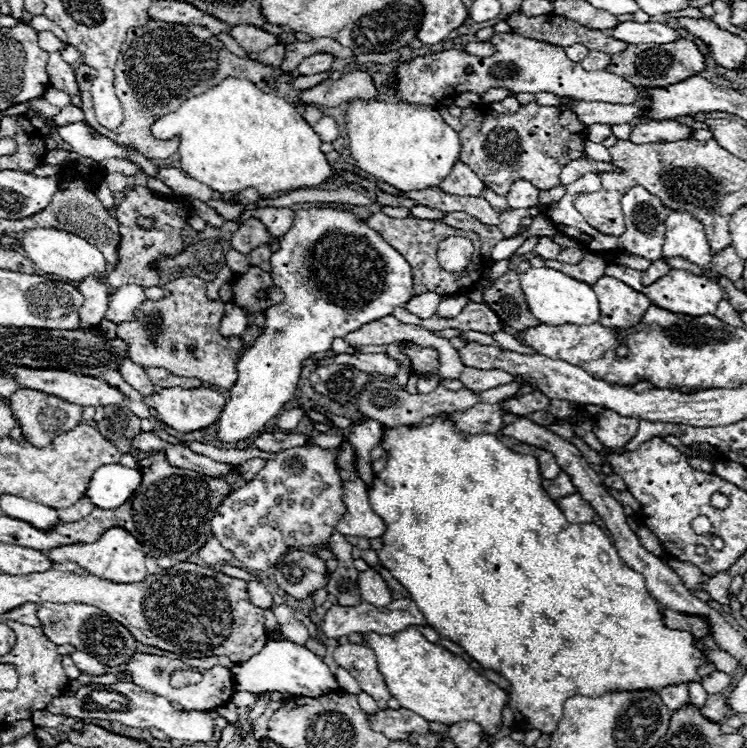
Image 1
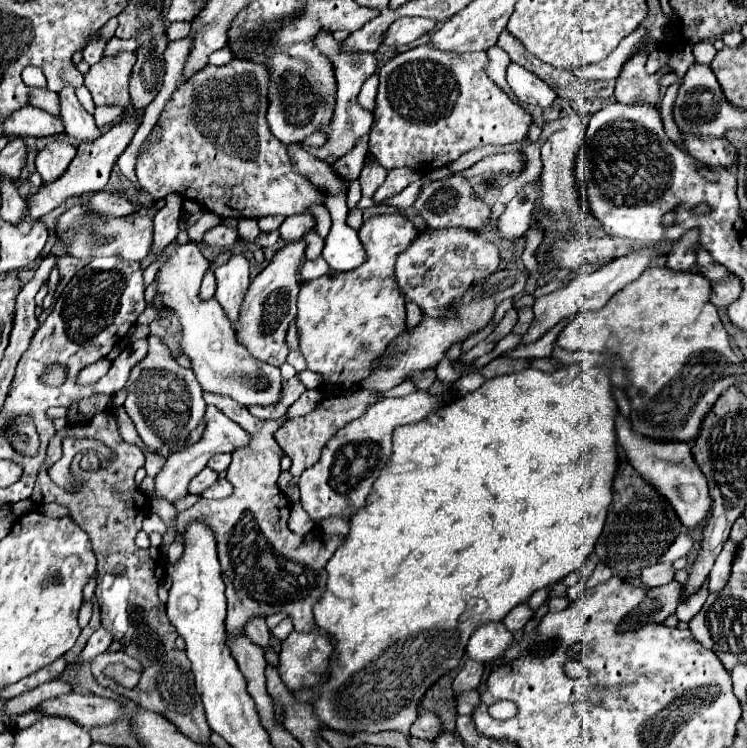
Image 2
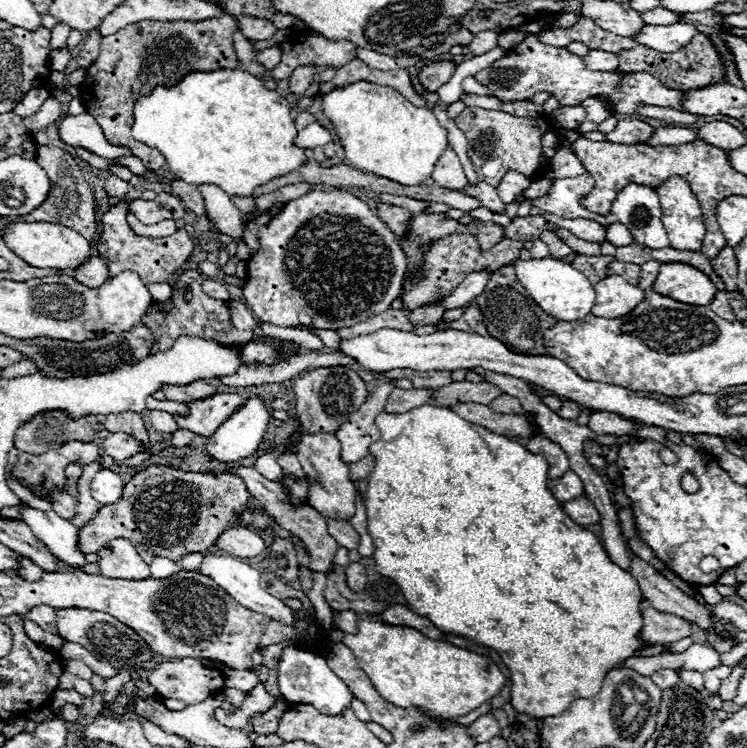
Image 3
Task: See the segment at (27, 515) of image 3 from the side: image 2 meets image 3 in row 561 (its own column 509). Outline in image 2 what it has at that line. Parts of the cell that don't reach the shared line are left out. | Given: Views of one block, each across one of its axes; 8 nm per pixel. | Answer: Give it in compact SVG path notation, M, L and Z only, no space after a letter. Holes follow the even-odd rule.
M516 62L508 64L506 80L522 104L534 104L546 108L556 100L556 92L546 82L542 82L536 74L532 74L530 70L522 68Z

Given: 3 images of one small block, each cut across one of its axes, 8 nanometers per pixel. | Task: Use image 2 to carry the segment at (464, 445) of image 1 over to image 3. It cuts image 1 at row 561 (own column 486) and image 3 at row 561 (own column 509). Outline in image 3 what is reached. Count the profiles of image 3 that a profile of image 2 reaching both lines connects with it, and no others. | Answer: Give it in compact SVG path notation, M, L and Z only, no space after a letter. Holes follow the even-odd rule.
M430 404L420 406L420 408L414 408L414 410L404 412L404 414L386 414L386 412L380 412L380 416L376 418L376 426L378 426L378 430L380 430L380 440L378 440L376 444L372 444L372 448L370 448L370 454L376 456L376 468L368 474L368 478L366 478L366 480L368 480L368 490L364 492L364 504L366 504L366 512L368 512L368 532L370 532L372 540L374 540L374 554L372 554L372 558L374 558L374 562L376 562L376 570L378 570L382 576L388 576L390 580L396 580L396 584L398 584L400 590L404 592L406 602L408 602L408 608L410 608L412 612L416 612L416 614L420 614L420 616L428 616L428 620L432 620L432 624L436 624L436 628L440 628L440 630L446 632L446 634L456 634L456 636L468 638L468 640L472 640L472 642L476 642L476 644L480 644L480 646L484 646L484 648L492 648L492 650L496 650L496 652L500 654L500 658L502 658L502 662L506 664L506 668L512 670L512 696L510 696L510 704L514 706L514 710L516 710L518 714L528 714L528 716L534 718L534 720L544 720L544 718L548 718L548 716L560 716L560 714L570 706L570 702L576 700L576 698L592 698L592 696L596 696L596 694L600 692L600 688L602 688L604 676L606 676L610 670L614 670L614 668L622 668L624 662L626 662L628 658L632 658L638 650L642 650L642 648L646 646L646 642L644 642L642 638L638 638L638 634L642 632L642 612L640 612L640 606L642 606L642 592L640 592L640 588L638 588L636 578L630 576L628 572L624 572L620 566L616 566L616 564L608 558L608 554L606 554L602 542L600 542L590 530L584 530L582 526L578 526L576 522L572 522L572 520L568 518L568 514L562 510L562 504L550 494L546 486L548 481L548 462L544 460L544 456L526 452L526 448L520 446L518 442L512 442L510 438L500 436L500 434L496 436L496 434L492 434L492 432L486 430L486 428L476 426L476 424L472 424L472 422L460 418L460 416L458 416L456 412L452 412L450 408L438 408L438 406L430 406Z

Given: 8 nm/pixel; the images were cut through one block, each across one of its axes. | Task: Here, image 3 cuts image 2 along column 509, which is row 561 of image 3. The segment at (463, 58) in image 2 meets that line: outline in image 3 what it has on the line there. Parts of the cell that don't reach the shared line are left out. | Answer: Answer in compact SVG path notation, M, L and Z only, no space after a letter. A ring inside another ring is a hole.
M114 538L98 552L98 568L106 578L144 580L150 576L150 566L140 558L136 548L124 540Z

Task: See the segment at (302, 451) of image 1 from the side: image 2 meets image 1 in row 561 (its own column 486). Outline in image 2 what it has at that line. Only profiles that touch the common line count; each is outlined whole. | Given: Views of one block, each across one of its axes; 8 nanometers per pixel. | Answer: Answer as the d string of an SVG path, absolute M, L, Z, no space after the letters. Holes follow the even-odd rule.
M440 228L422 230L410 248L398 254L396 260L396 286L406 302L414 302L422 314L430 318L458 316L458 302L480 280L486 280L498 270L500 250L484 234L468 228Z

